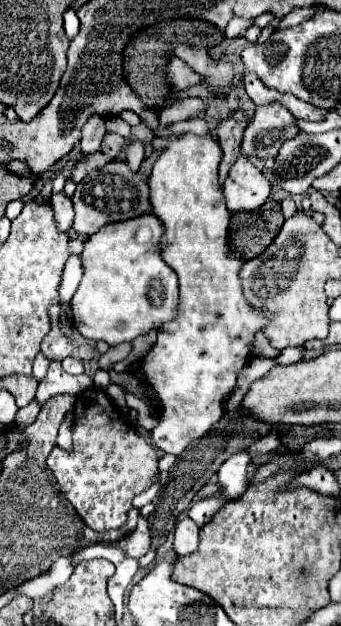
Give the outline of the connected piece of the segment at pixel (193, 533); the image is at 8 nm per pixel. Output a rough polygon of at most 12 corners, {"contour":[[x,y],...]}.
{"contour":[[183,518],[175,528],[173,550],[187,556],[197,550],[199,526]]}

